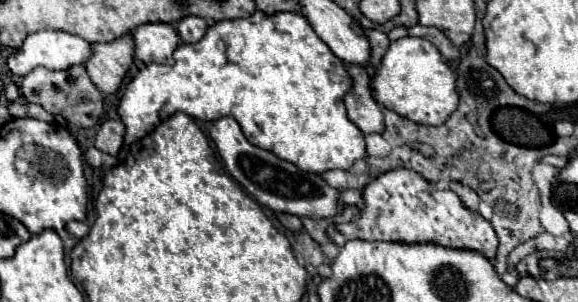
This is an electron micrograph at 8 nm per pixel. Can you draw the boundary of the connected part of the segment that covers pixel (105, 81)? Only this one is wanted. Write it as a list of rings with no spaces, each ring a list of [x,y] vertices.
[[[124,33],[110,43],[94,43],[92,57],[84,63],[92,83],[102,93],[116,93],[134,59],[134,37]]]

